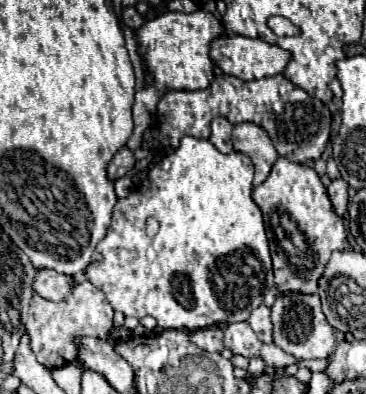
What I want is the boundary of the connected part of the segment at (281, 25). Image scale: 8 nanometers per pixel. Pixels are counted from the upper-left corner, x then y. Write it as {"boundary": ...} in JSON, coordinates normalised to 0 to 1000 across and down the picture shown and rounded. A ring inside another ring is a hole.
{"boundary":[[[743,41],[738,51],[732,51],[732,66],[743,71],[743,81],[754,86],[754,91],[809,91],[809,86],[820,86],[820,71],[809,71],[787,46],[776,46],[776,41]]]}

